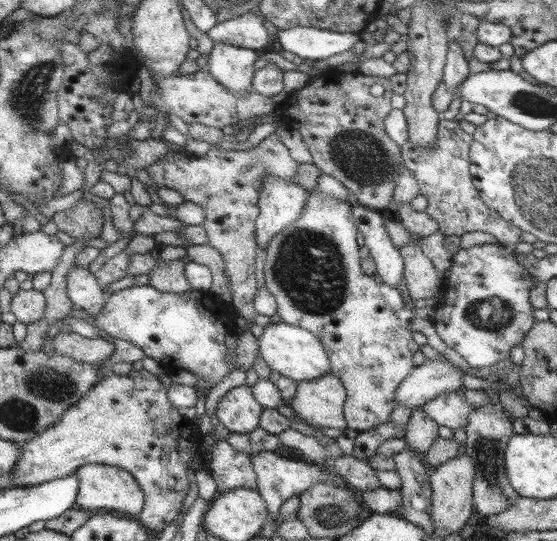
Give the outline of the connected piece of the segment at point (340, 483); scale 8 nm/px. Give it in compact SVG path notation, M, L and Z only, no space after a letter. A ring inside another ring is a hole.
M264 451L251 457L251 462L257 475L257 491L265 499L266 507L269 510L269 521L277 521L279 519L280 508L287 499L293 495L300 495L309 487L317 483L331 483L336 487L348 488L349 483L336 472L326 469L320 464L301 462L276 455L274 452Z

